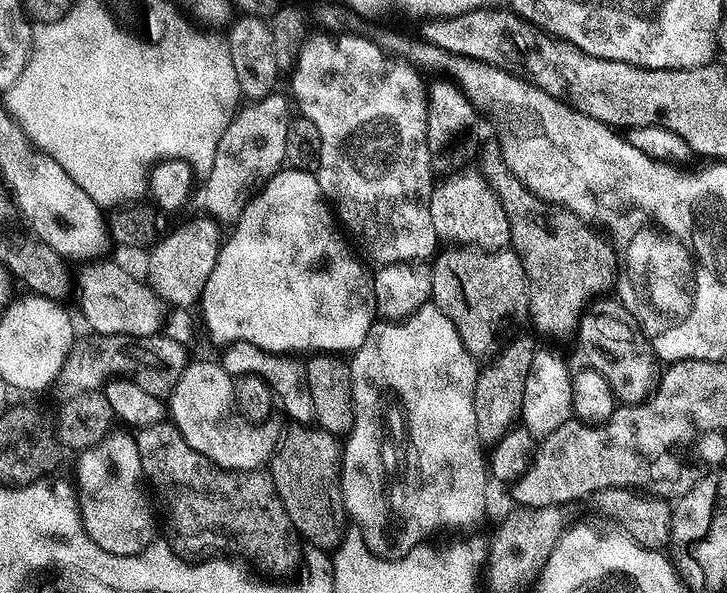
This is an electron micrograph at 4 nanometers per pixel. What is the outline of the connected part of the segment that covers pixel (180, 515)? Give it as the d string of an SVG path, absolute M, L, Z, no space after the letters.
M171 422L135 429L134 435L144 479L164 507L168 532L172 535L170 543L175 551L188 558L212 558L217 554L241 556L236 558L249 560L244 562L257 564L268 572L288 572L300 556L302 560L301 537L290 522L290 514L286 514L286 506L282 506L282 498L278 498L278 490L267 471L234 472L219 468L190 447Z

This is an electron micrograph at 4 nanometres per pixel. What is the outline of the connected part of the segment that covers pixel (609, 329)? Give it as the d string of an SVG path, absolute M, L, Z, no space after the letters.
M608 298L593 299L580 318L580 348L588 359L587 367L602 374L610 382L612 393L621 405L642 404L652 395L658 379L658 361L647 338L638 331L620 301L616 298L604 299Z

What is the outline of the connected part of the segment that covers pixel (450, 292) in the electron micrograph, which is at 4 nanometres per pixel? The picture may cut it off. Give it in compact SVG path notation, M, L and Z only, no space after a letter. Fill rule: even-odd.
M448 246L445 248L448 249L446 249L445 252L443 249L430 264L432 269L431 303L436 304L438 310L442 310L442 314L446 314L446 318L450 318L450 322L454 322L454 326L458 330L458 334L462 338L462 342L468 352L471 352L472 355L477 358L491 358L504 347L506 341L509 339L510 333L513 331L513 329L511 330L512 320L525 319L525 317L528 316L528 279L526 278L526 270L522 266L518 254L511 250L481 250L471 246Z

